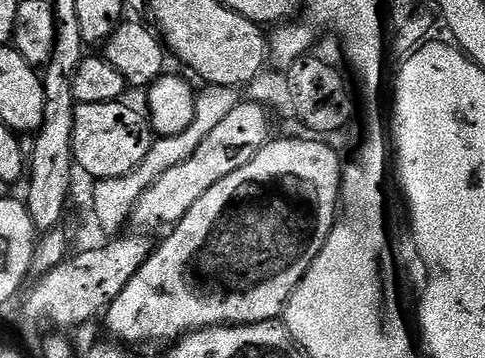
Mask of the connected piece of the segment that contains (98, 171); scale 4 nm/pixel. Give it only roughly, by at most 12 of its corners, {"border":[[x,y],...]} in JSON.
{"border":[[122,100],[76,104],[75,164],[104,181],[149,155],[153,126]]}

